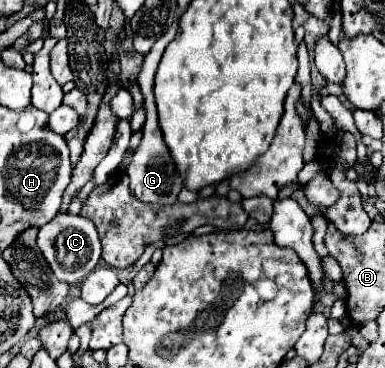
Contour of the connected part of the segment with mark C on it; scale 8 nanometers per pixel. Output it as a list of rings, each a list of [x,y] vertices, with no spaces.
[[[56,215],[46,227],[40,229],[38,233],[38,247],[48,261],[50,269],[60,281],[66,281],[70,285],[86,279],[86,275],[96,267],[100,259],[100,239],[96,233],[94,223],[82,215]]]

